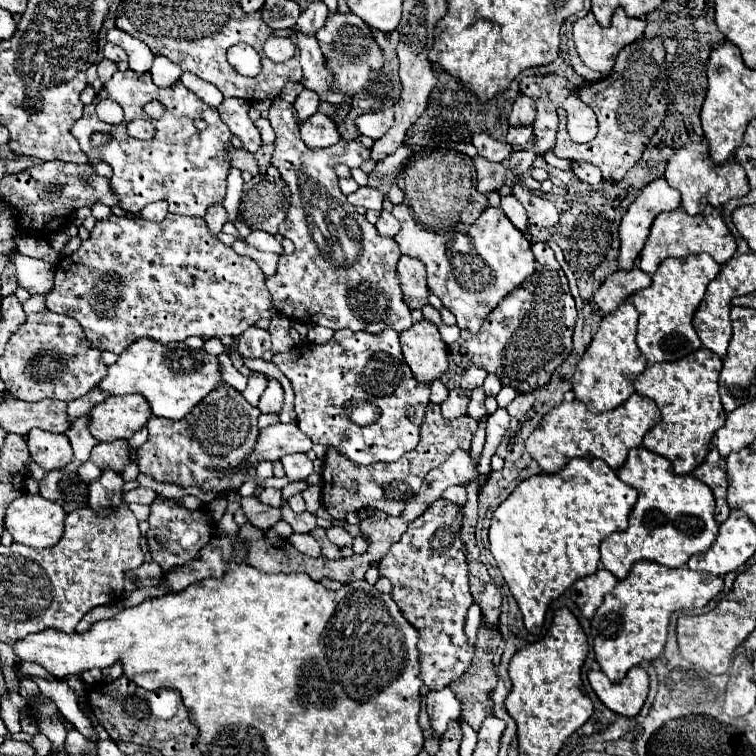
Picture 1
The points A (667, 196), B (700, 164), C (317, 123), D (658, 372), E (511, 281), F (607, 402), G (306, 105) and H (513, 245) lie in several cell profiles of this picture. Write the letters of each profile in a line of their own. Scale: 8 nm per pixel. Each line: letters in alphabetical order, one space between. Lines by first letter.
A
B
C
D
E H
F
G

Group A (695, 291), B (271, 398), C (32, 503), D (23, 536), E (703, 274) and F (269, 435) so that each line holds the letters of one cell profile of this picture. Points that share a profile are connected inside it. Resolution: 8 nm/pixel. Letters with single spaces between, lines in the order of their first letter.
A E
B
C D
F

